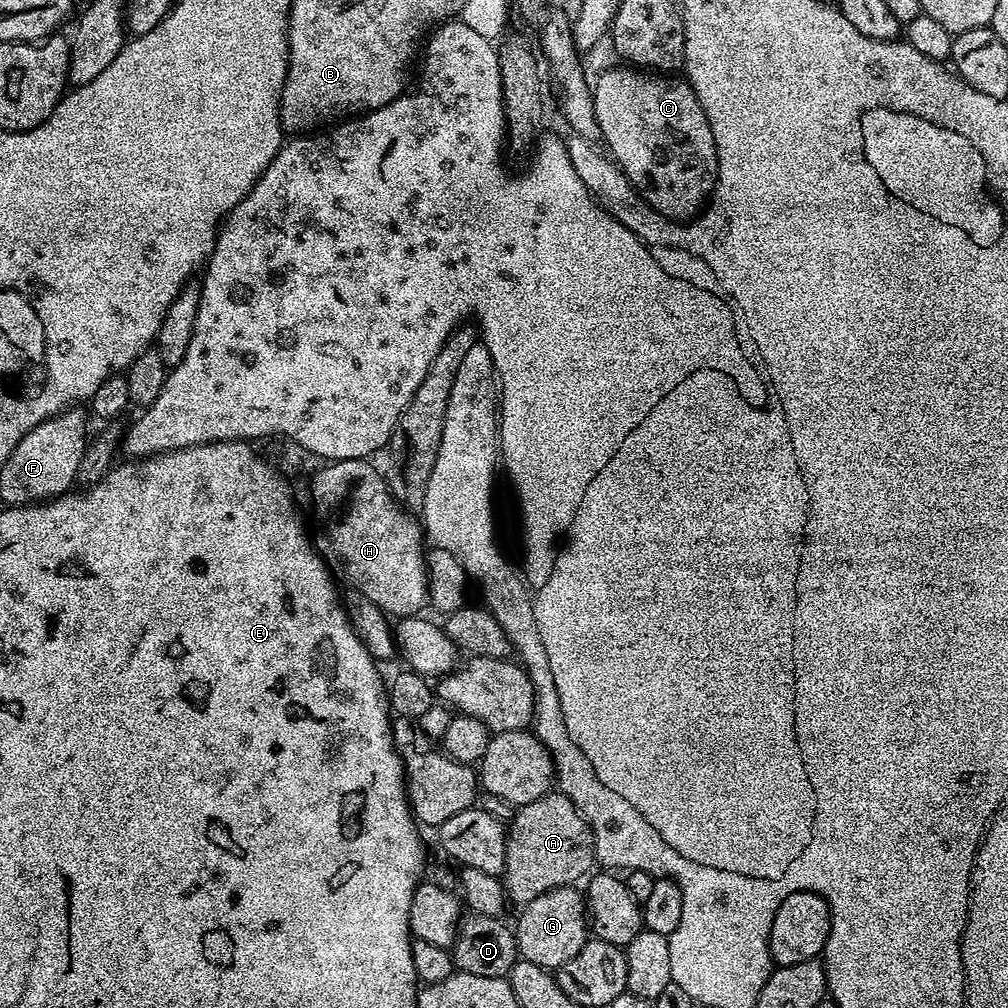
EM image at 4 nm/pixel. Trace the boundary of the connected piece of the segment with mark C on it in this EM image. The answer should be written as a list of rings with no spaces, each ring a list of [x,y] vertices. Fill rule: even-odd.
[[[632,66],[620,67],[624,68],[612,68],[594,80],[592,101],[603,143],[608,143],[611,159],[655,212],[667,220],[691,221],[707,205],[716,186],[716,147],[710,122],[687,79],[645,74]]]

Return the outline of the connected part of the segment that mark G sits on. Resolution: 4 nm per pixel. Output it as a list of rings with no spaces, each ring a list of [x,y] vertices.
[[[573,885],[558,887],[523,905],[518,922],[514,924],[517,953],[521,959],[545,970],[557,970],[580,952],[590,932],[586,900],[577,890]]]

